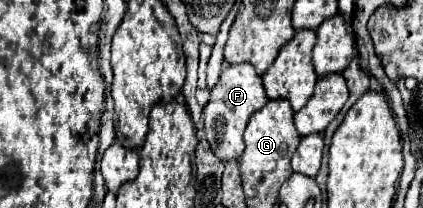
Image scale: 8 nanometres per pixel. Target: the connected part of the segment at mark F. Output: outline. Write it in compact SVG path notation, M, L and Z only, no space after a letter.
M233 64L227 70L221 72L219 84L211 88L211 98L207 106L203 108L203 118L205 118L205 134L207 142L211 144L213 152L221 160L231 160L239 158L243 154L243 132L247 126L247 120L253 112L261 110L267 104L267 94L261 82L261 76L257 76L253 64Z

